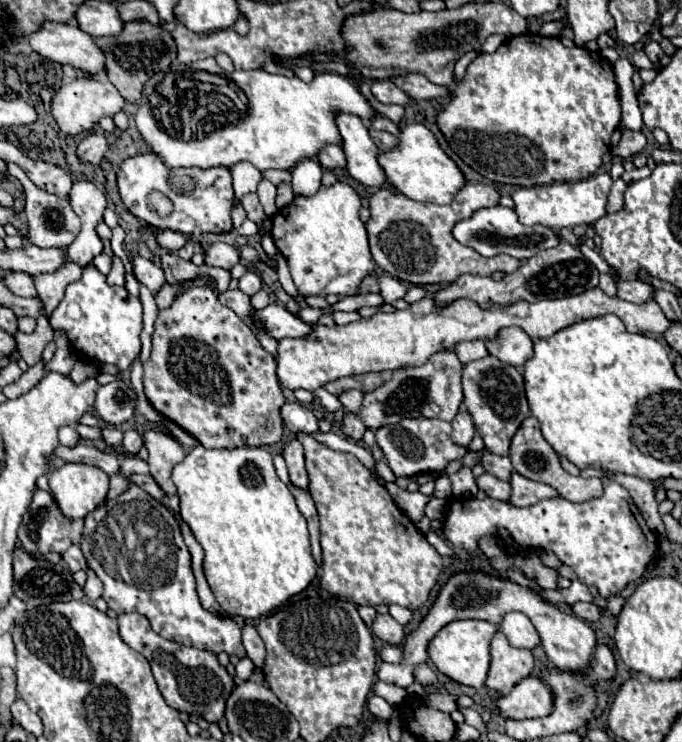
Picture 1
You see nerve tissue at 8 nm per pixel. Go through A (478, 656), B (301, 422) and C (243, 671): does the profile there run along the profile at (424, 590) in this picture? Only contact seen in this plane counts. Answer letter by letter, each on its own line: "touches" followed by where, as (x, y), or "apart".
A: apart
B: touches (303, 432)
C: apart

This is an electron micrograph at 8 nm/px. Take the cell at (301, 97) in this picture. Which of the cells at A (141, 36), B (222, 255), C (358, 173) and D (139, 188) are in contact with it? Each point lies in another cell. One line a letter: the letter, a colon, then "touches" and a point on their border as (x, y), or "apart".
A: touches (150, 78)
B: apart
C: touches (337, 125)
D: touches (186, 166)

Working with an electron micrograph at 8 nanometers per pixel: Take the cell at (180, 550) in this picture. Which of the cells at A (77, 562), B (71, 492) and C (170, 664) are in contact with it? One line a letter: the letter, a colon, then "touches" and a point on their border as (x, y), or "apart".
A: touches (83, 555)
B: touches (96, 508)
C: touches (165, 637)

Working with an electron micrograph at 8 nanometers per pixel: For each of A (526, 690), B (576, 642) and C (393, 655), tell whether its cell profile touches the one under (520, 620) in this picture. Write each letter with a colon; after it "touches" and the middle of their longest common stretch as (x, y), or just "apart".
A: apart
B: touches (528, 619)
C: apart

